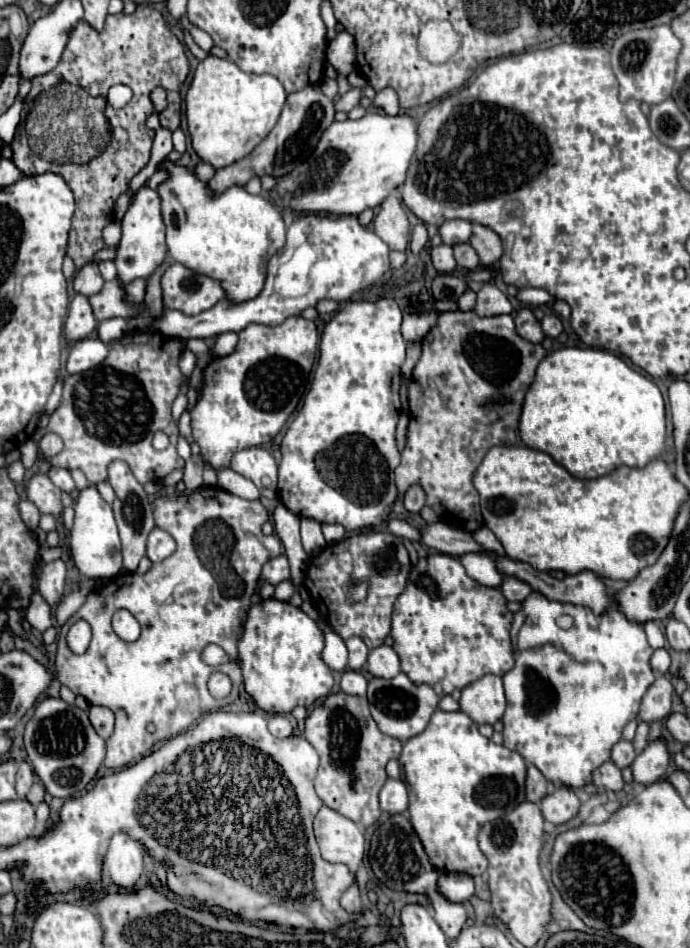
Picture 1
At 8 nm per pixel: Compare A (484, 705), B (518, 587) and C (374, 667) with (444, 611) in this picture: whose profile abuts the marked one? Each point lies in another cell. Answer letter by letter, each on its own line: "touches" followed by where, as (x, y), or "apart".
A: touches (481, 677)
B: touches (502, 594)
C: touches (397, 657)

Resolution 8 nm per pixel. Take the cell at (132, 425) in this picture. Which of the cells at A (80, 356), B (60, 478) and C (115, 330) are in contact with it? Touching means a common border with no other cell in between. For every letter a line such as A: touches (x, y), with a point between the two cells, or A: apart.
A: touches (92, 367)
B: touches (60, 467)
C: touches (117, 339)

